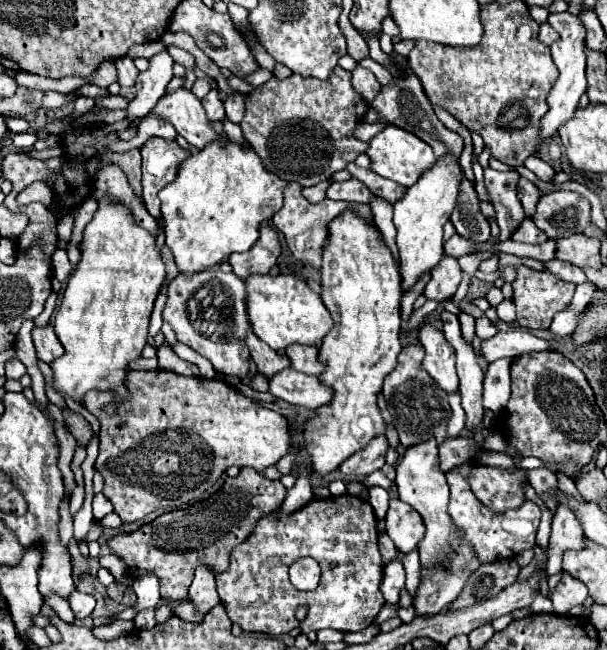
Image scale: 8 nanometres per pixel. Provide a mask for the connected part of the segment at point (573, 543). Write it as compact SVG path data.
M563 500L557 508L557 514L553 518L551 526L551 538L549 538L549 558L547 558L547 574L559 574L561 572L561 560L567 550L581 550L585 548L585 532L569 504Z

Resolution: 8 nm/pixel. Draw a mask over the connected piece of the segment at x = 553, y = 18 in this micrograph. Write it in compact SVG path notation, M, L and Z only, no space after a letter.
M569 12L551 14L547 18L547 22L559 30L559 40L555 44L551 44L551 54L553 54L555 66L559 68L559 78L555 80L555 84L547 96L549 112L541 118L539 144L549 140L557 132L557 128L573 116L573 112L577 110L579 98L585 94L585 88L587 88L587 80L585 80L585 26L583 26L583 22L579 20L579 16L573 16Z

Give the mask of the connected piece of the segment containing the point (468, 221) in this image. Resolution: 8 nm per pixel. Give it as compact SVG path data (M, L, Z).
M463 176L459 184L459 196L455 210L451 212L451 222L459 236L475 242L485 244L491 238L491 228L487 218L481 214L479 198L475 192L475 184Z

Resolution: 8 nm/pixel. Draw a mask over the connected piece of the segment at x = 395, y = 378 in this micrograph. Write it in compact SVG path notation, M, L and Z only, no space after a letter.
M405 346L397 356L395 370L383 382L383 396L387 402L387 410L393 416L393 426L399 432L399 440L403 448L411 448L429 438L435 438L437 444L443 444L447 438L447 422L451 416L451 408L447 402L447 394L437 388L435 380L423 370L423 348Z

